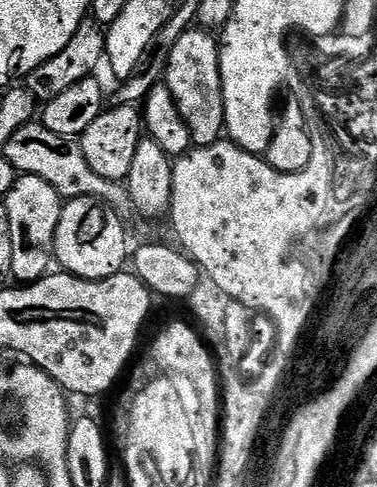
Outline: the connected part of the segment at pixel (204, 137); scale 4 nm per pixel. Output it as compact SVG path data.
M209 30L186 31L174 43L166 63L164 85L174 94L176 105L190 130L194 147L210 147L223 138L226 126L224 113L225 90L222 85L220 43Z

